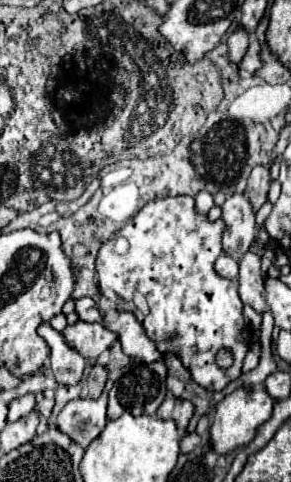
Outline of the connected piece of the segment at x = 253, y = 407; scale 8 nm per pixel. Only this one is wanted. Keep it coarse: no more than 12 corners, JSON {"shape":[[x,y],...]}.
{"shape":[[265,386],[237,388],[215,408],[217,454],[249,444],[273,414]]}

